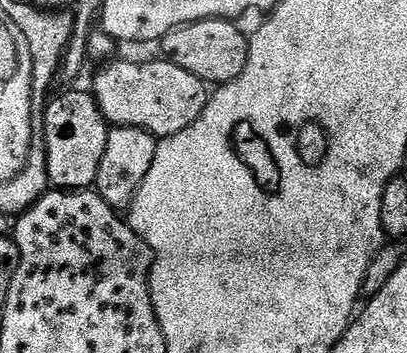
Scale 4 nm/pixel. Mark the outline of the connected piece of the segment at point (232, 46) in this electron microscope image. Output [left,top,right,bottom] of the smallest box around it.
[160,19,249,85]

